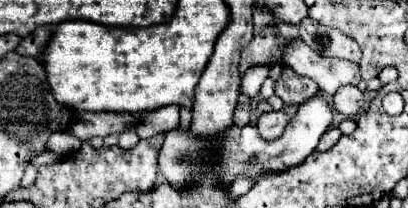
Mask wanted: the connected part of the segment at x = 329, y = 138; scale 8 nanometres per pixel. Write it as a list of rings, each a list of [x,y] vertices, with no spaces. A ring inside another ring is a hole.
[[[332,127],[332,129],[328,129],[322,137],[320,137],[320,143],[318,143],[318,151],[328,151],[332,145],[336,145],[336,141],[342,137],[342,133],[336,129],[336,127]]]

